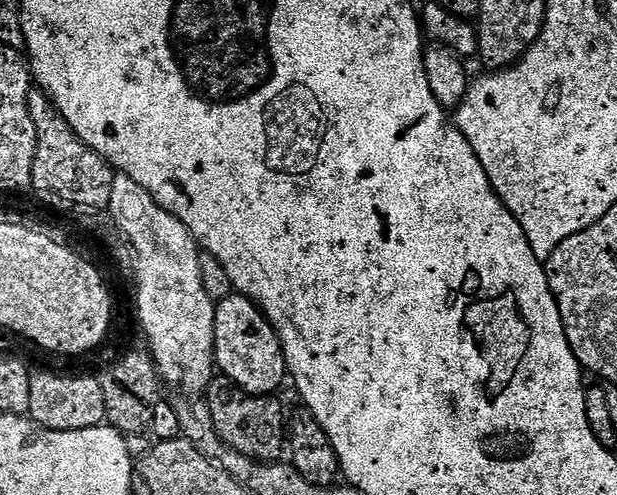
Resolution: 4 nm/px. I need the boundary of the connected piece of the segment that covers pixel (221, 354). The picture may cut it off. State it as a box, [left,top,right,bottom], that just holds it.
[214,292,286,396]

